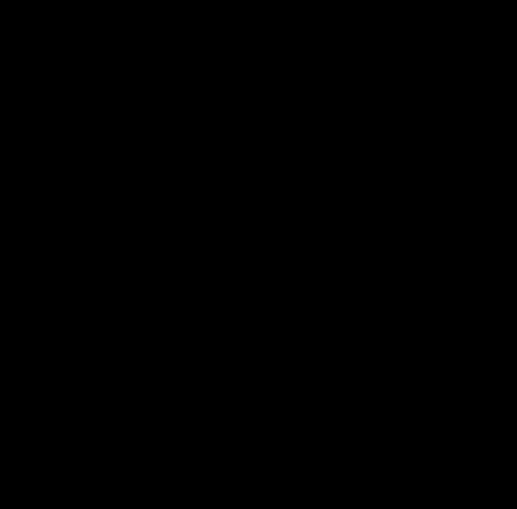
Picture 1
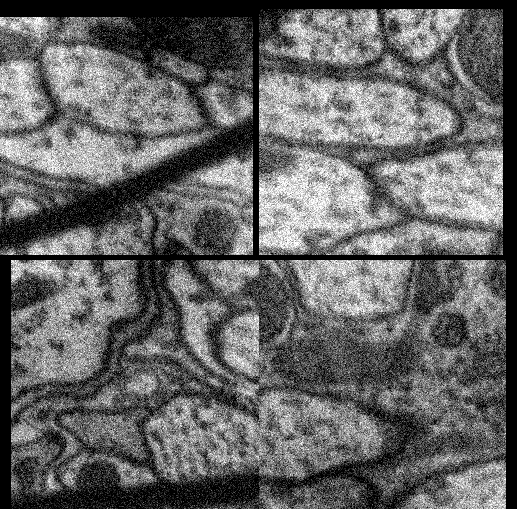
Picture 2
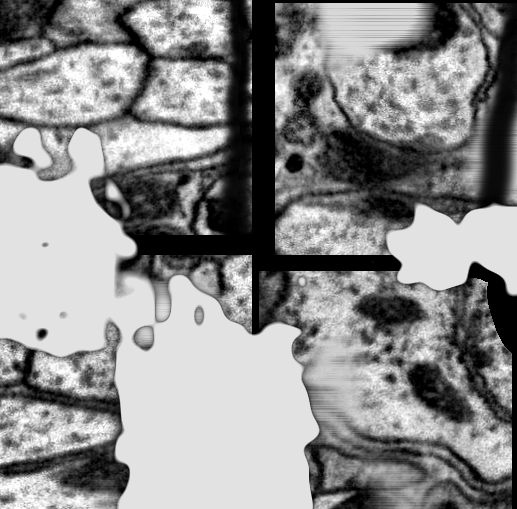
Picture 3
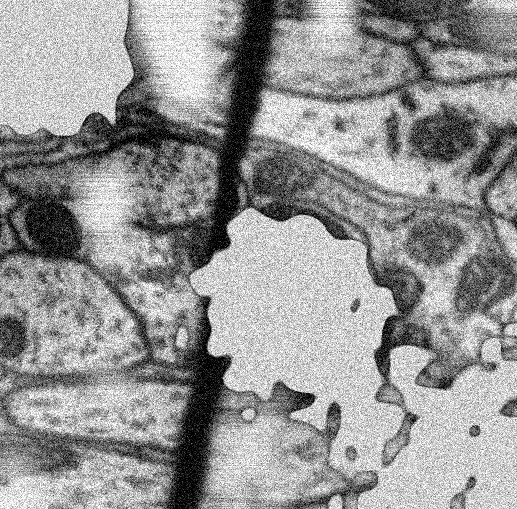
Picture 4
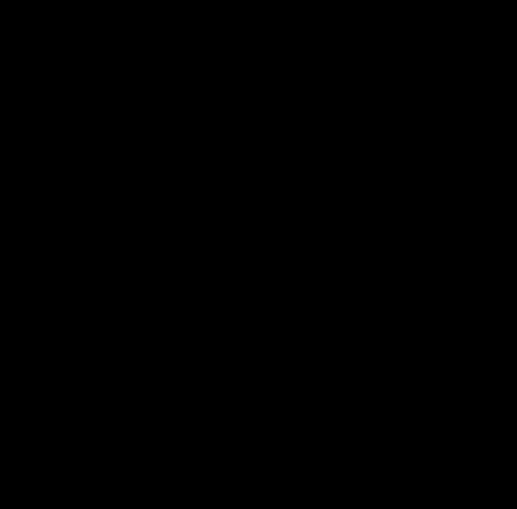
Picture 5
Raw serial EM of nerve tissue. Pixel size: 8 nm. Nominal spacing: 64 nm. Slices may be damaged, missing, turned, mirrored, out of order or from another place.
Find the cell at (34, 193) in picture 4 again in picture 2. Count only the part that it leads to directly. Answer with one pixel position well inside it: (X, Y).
(120, 433)

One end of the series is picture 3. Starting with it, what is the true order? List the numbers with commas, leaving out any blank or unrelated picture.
3, 4, 2

